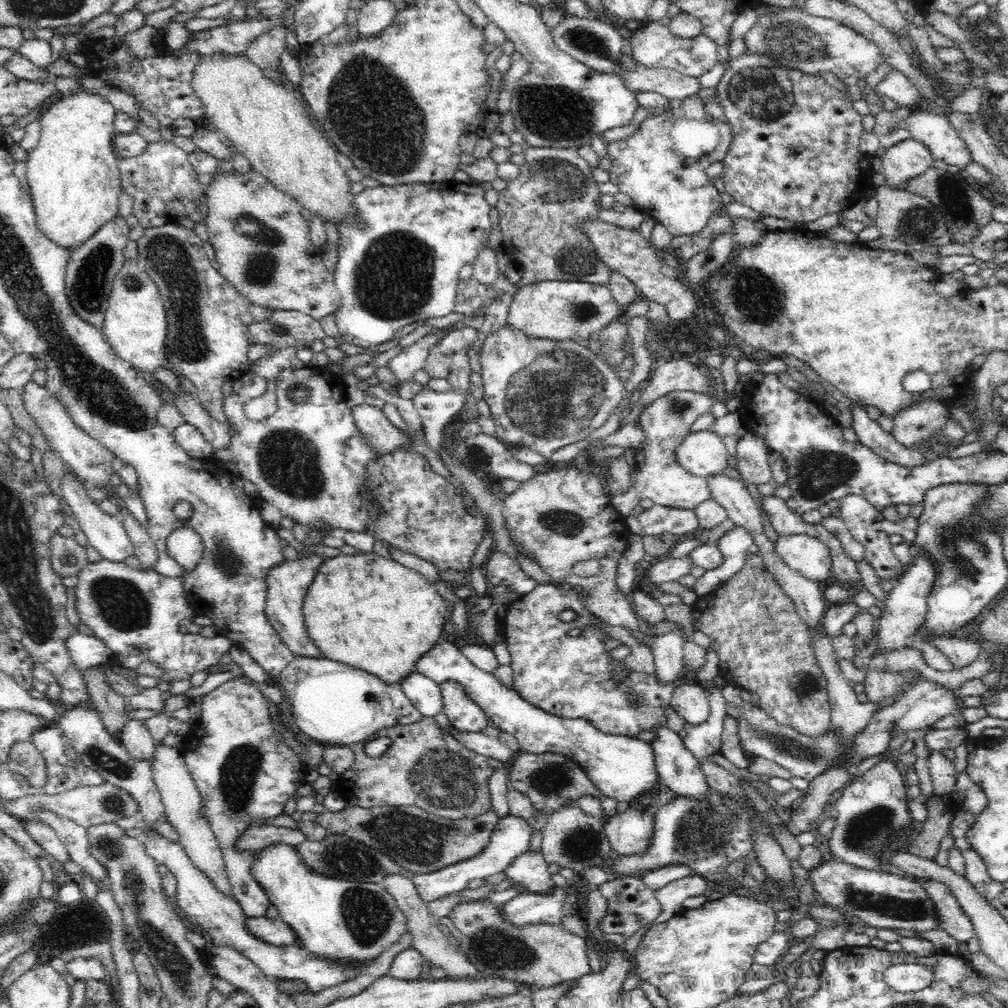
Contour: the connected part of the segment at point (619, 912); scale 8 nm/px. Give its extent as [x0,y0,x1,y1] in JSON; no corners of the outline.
[597,876,661,938]

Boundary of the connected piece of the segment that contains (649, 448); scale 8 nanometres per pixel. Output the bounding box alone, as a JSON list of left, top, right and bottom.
[611,390,720,517]

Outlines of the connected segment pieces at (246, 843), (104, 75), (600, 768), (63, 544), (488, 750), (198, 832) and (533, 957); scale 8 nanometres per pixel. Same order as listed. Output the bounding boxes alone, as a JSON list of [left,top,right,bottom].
[[236,825,307,851],[82,9,204,128],[415,638,660,805],[49,533,89,578],[443,726,517,765],[145,694,233,899],[447,898,590,992]]

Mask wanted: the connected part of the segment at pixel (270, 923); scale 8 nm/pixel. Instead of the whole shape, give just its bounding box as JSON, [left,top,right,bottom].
[244,916,299,946]

